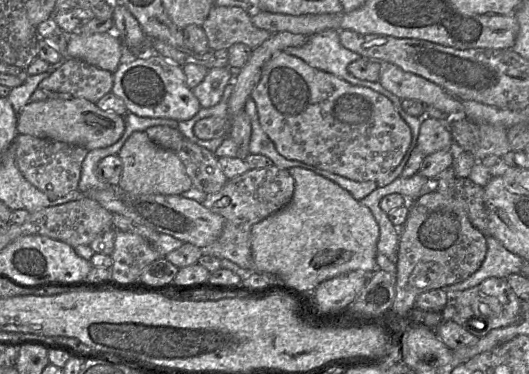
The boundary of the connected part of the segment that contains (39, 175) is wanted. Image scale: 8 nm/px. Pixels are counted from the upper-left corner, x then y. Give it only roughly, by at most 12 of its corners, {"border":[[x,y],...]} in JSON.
{"border":[[17,135],[16,165],[52,200],[78,189],[89,152]]}

